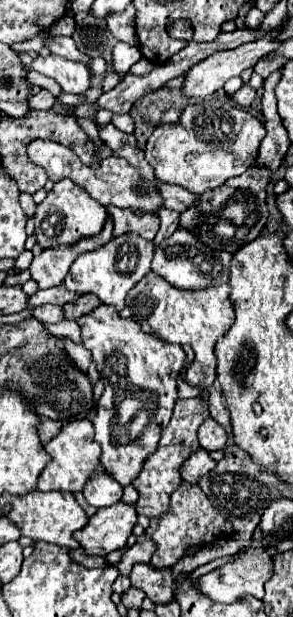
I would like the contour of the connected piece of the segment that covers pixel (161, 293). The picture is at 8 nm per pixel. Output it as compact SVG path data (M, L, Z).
M148 273L128 293L126 307L120 311L120 315L132 317L142 325L142 331L152 333L166 343L190 345L194 349L194 361L186 369L184 381L192 387L208 387L216 379L217 358L214 345L234 321L234 311L228 295L230 295L230 285L184 291L184 289L174 289L170 283L162 281L162 277L154 277L154 273Z

